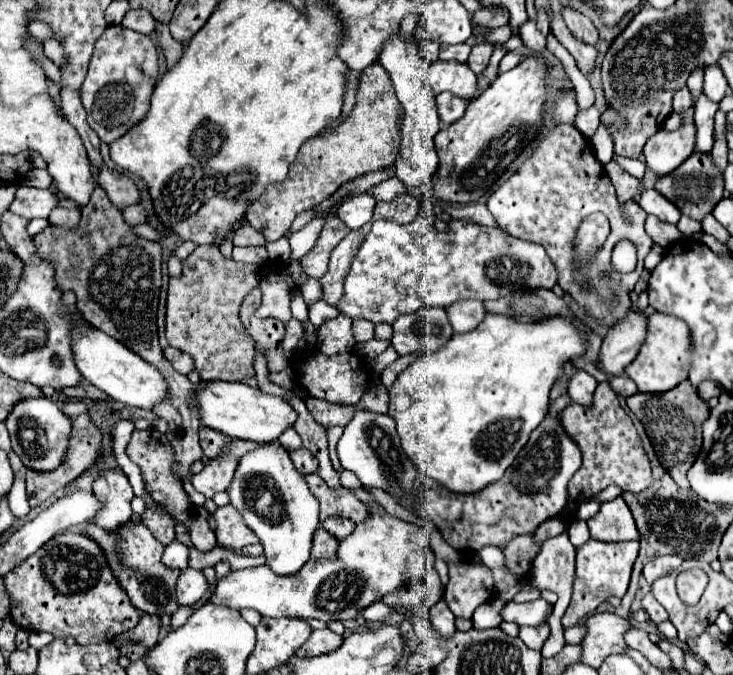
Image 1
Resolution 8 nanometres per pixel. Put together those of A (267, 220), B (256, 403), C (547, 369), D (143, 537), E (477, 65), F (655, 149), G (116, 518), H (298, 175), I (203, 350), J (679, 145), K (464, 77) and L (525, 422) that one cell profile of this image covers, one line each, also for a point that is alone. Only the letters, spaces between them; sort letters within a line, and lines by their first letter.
A H
B
C L
D
E
F J
G
I
K

